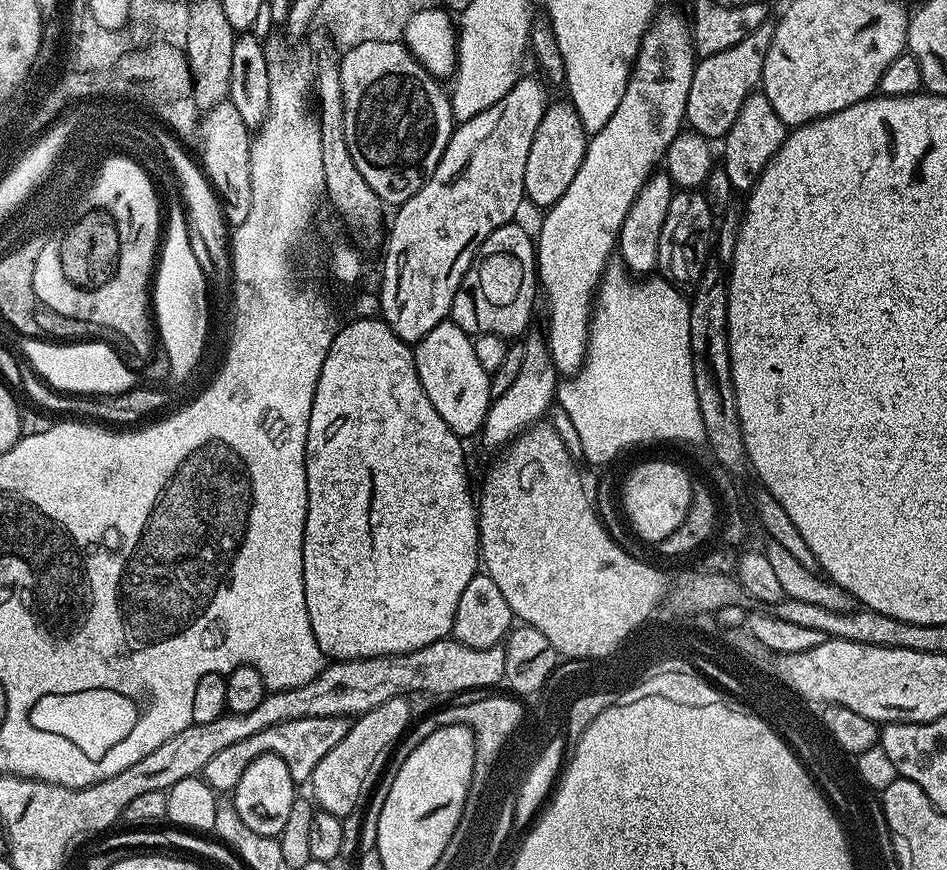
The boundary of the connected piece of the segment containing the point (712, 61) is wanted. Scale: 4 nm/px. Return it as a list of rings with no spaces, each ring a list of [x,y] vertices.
[[[766,22],[758,26],[742,42],[722,50],[722,54],[710,54],[697,63],[694,78],[690,82],[690,98],[686,98],[686,124],[689,129],[709,138],[722,138],[734,126],[742,102],[751,92],[761,87],[762,66],[766,62],[766,50],[770,50],[773,25]]]

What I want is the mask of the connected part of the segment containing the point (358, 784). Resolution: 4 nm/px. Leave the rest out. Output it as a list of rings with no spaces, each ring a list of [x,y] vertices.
[[[395,696],[349,723],[346,738],[314,766],[310,787],[319,811],[348,818],[360,803],[365,803],[366,797],[377,787],[396,745],[413,723],[414,715],[408,702],[405,697]]]

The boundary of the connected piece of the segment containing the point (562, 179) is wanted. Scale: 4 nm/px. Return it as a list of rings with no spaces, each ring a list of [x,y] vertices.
[[[570,102],[563,103],[549,103],[526,159],[524,195],[528,204],[537,204],[540,210],[551,208],[562,194],[566,194],[566,186],[574,182],[574,174],[578,174],[578,166],[582,166],[582,158],[588,149],[589,137],[576,108]]]

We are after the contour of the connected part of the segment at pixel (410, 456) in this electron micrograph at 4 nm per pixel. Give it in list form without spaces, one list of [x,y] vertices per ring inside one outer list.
[[[355,318],[355,319],[356,319],[356,320],[352,320],[352,321],[350,321],[350,322],[349,322],[349,324],[348,324],[348,325],[346,325],[346,326],[345,326],[345,328],[344,328],[344,329],[342,329],[342,330],[341,330],[341,332],[340,332],[340,329],[339,329],[339,331],[337,331],[337,332],[336,332],[336,333],[335,333],[335,335],[333,335],[333,337],[332,337],[332,341],[331,341],[331,342],[330,342],[330,351],[328,351],[328,353],[327,353],[327,354],[326,354],[326,362],[322,362],[322,370],[321,370],[321,371],[320,371],[320,373],[319,373],[319,374],[318,374],[318,386],[317,386],[317,387],[316,387],[316,389],[315,389],[315,390],[314,390],[314,402],[313,402],[313,403],[312,403],[312,405],[311,405],[311,406],[310,406],[310,426],[309,426],[309,427],[308,427],[308,433],[307,433],[307,434],[306,434],[306,454],[305,454],[305,455],[304,455],[304,461],[305,461],[305,462],[306,462],[306,490],[307,490],[307,491],[308,491],[308,509],[307,509],[307,510],[306,510],[306,526],[305,526],[305,527],[304,527],[304,589],[305,589],[305,590],[306,590],[306,610],[307,610],[307,611],[308,611],[308,613],[309,613],[309,614],[310,614],[310,626],[311,626],[311,627],[312,627],[312,629],[313,629],[313,630],[314,630],[314,638],[315,638],[315,639],[316,639],[316,641],[317,641],[317,642],[318,642],[318,646],[319,646],[319,647],[320,647],[320,649],[321,649],[321,650],[323,650],[323,651],[324,651],[324,654],[325,654],[325,657],[328,657],[328,658],[331,658],[331,659],[332,659],[332,660],[333,660],[333,661],[337,661],[337,660],[365,660],[365,659],[366,659],[366,658],[374,658],[374,657],[375,657],[375,656],[397,656],[397,655],[398,655],[398,654],[406,654],[406,653],[407,653],[407,652],[413,652],[413,651],[414,651],[414,650],[422,650],[422,646],[430,646],[430,645],[431,645],[431,644],[433,644],[433,643],[434,643],[434,642],[438,642],[438,641],[439,641],[439,640],[442,640],[442,639],[445,639],[445,637],[447,637],[447,636],[448,636],[448,635],[449,635],[449,633],[451,633],[451,631],[452,631],[452,627],[453,627],[453,626],[454,626],[454,614],[455,614],[455,613],[456,613],[456,611],[457,611],[457,610],[458,610],[458,602],[459,602],[459,600],[460,600],[460,599],[461,599],[461,598],[462,598],[462,590],[466,590],[466,586],[467,586],[467,585],[468,585],[468,583],[470,583],[470,578],[474,578],[474,577],[475,577],[475,576],[477,576],[477,575],[478,575],[478,569],[479,569],[479,568],[480,568],[480,567],[481,567],[481,564],[482,564],[482,561],[481,561],[481,559],[480,559],[480,522],[479,522],[479,519],[478,519],[478,504],[477,504],[477,501],[476,501],[476,500],[475,500],[475,499],[474,499],[474,488],[473,488],[473,492],[472,492],[472,488],[471,488],[471,486],[470,486],[470,485],[468,485],[468,464],[467,464],[467,462],[466,462],[466,461],[464,461],[464,448],[463,448],[463,446],[462,446],[462,445],[460,445],[460,444],[463,444],[463,443],[462,443],[462,440],[461,440],[461,437],[458,437],[458,436],[456,436],[456,435],[455,435],[455,434],[454,434],[454,430],[450,430],[450,426],[446,426],[446,422],[442,422],[442,418],[441,418],[441,416],[440,416],[440,415],[438,415],[438,410],[434,410],[434,405],[432,405],[432,403],[431,403],[431,402],[430,402],[430,398],[426,398],[426,390],[422,390],[422,382],[421,382],[421,381],[420,381],[420,379],[419,379],[419,378],[418,378],[418,370],[417,370],[417,369],[416,369],[416,357],[415,357],[415,355],[414,355],[414,352],[413,352],[413,349],[412,349],[412,348],[411,348],[411,347],[410,347],[410,345],[408,345],[408,343],[406,343],[406,342],[405,342],[405,340],[403,340],[403,339],[402,339],[402,338],[398,338],[398,334],[394,334],[394,330],[390,330],[390,326],[389,326],[389,325],[388,325],[388,324],[387,324],[387,322],[386,322],[386,321],[385,321],[385,320],[384,320],[384,319],[383,319],[383,318]]]

